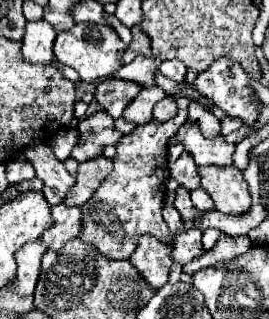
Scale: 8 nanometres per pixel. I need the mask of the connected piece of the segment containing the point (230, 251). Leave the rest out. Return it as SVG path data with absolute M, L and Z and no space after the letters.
M221 235L217 245L211 250L203 252L199 257L184 265L182 270L188 274L194 274L202 268L213 266L217 263L227 263L229 259L235 259L243 251L251 249L249 237L227 237Z

